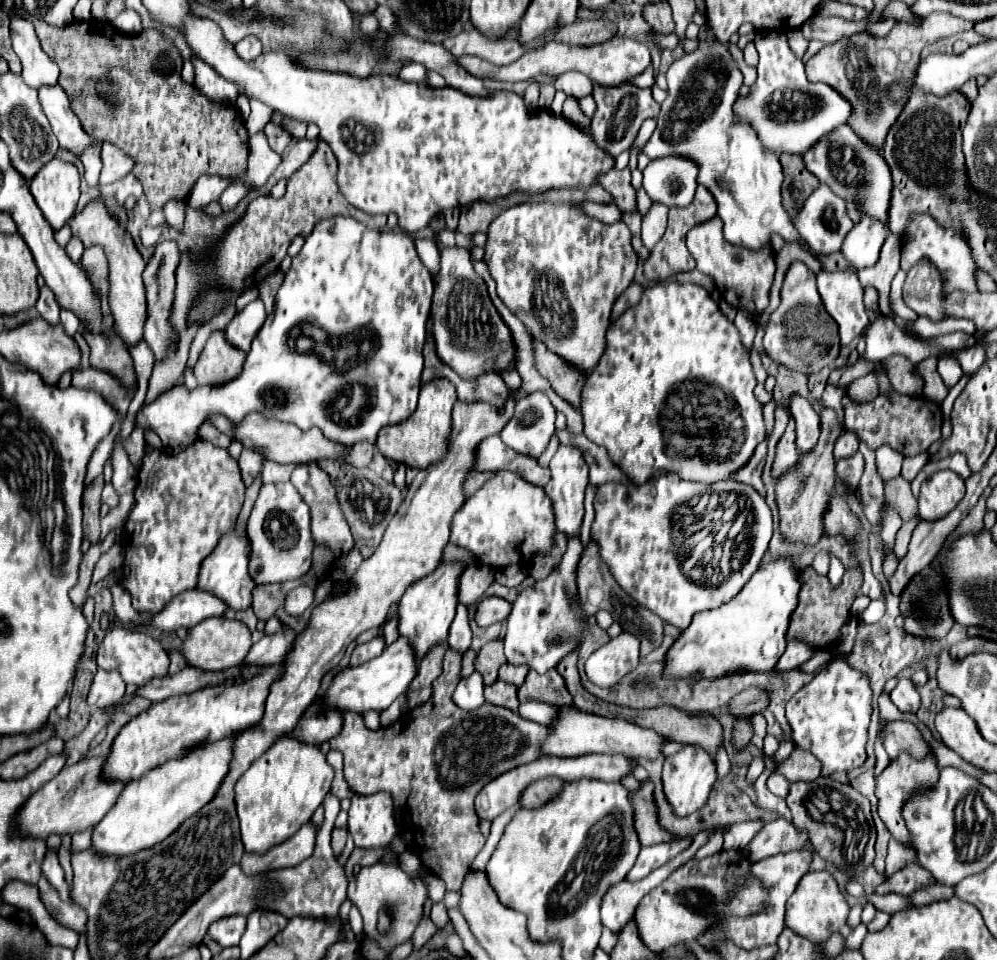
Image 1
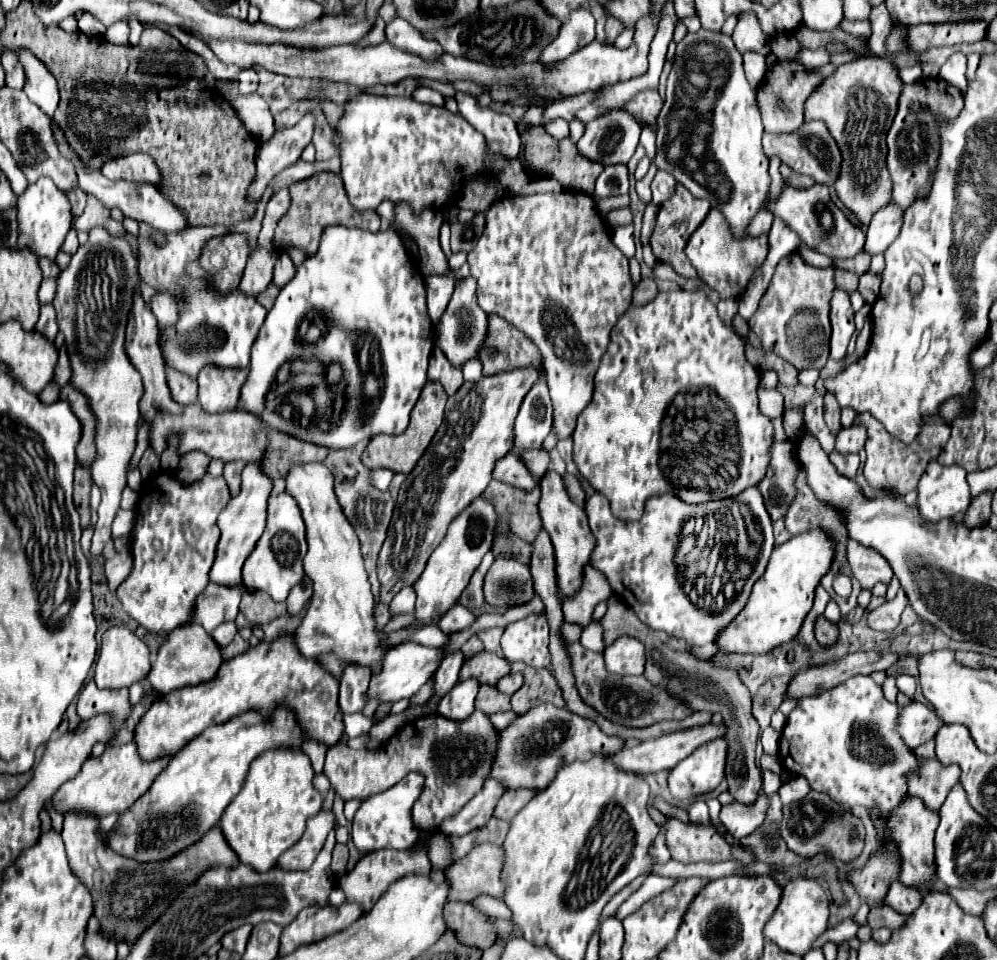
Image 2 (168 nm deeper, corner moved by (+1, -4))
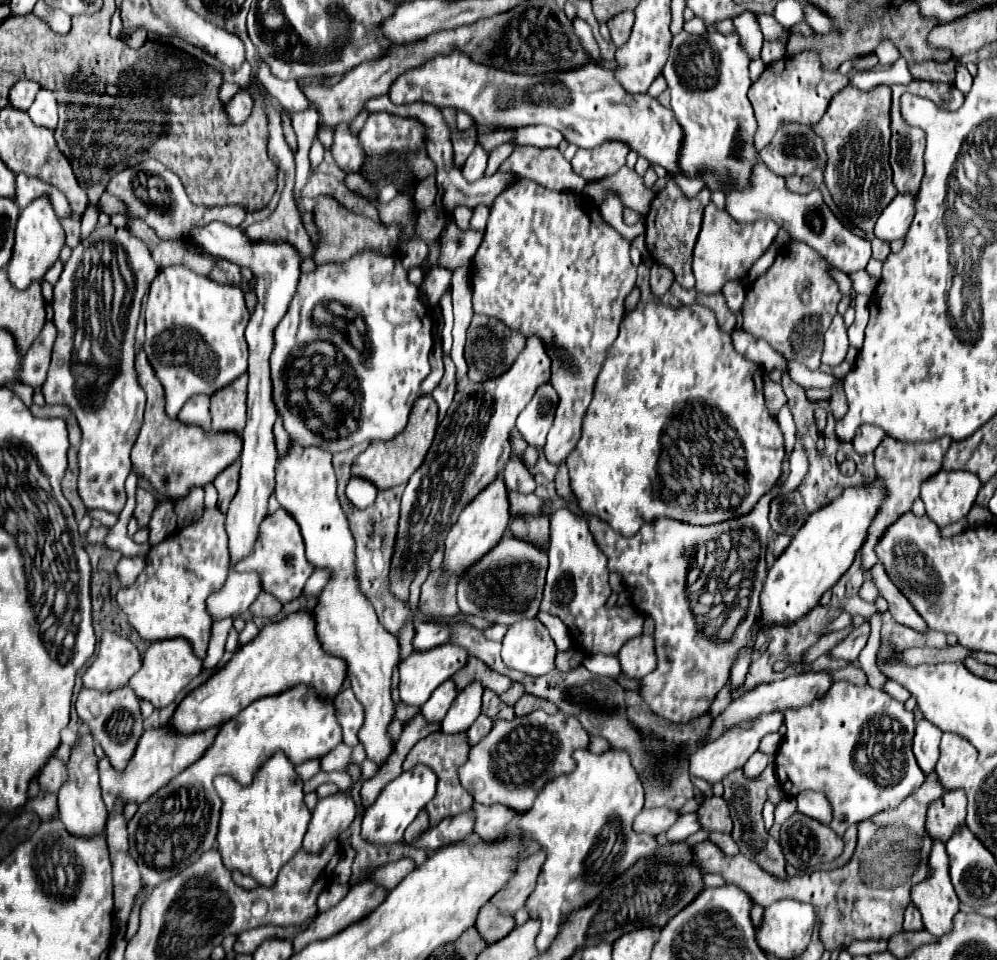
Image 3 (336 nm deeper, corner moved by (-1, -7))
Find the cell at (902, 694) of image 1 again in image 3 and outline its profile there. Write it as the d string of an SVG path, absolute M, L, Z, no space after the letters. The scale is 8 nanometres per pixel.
M928 719L916 721L916 735L912 743L912 751L916 755L918 765L922 767L924 773L934 771L934 765L938 761L938 743L942 737L942 729L930 723Z

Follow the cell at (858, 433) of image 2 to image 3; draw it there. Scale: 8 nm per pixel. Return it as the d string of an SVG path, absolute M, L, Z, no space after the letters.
M862 425L854 439L852 439L852 445L856 449L856 453L860 455L866 455L866 453L872 453L874 447L878 447L878 443L884 439L884 431L878 429L878 427L872 427L872 425Z

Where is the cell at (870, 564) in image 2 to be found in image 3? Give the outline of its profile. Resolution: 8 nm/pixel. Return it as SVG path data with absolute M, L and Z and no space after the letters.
M876 563L870 571L870 579L876 583L880 595L888 601L888 611L892 613L892 617L902 623L902 625L908 625L916 631L926 631L926 623L924 619L914 611L914 607L910 605L910 601L898 591L898 587L894 587L894 583L890 581L890 577L886 575L882 563Z

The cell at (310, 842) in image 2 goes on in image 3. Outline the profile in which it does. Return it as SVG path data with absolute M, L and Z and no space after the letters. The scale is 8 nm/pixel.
M344 793L320 799L308 823L302 851L308 855L320 853L326 847L326 843L336 839L344 829L348 829L350 821L354 819L354 813L356 805Z

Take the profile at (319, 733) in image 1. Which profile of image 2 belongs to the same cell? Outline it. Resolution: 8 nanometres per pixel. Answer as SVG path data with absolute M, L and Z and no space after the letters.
M284 634L274 642L260 642L254 648L248 648L246 652L226 660L220 666L220 672L204 684L180 688L176 692L170 692L168 698L160 698L158 702L152 704L152 708L144 714L140 724L136 726L136 744L140 750L140 756L144 760L156 760L160 756L176 754L188 740L196 738L200 732L204 732L212 724L222 724L230 720L236 714L248 712L248 710L258 710L262 714L268 714L274 704L286 702L294 710L302 730L306 736L312 740L318 740L322 744L336 744L342 738L342 714L338 710L338 678L332 676L326 668L320 666L318 658L306 658L300 654L296 644L292 644L292 634Z

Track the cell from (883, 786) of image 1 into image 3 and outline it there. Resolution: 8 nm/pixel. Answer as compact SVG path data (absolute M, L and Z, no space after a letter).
M934 839L934 843L932 843L932 851L930 851L930 859L928 859L928 877L912 887L910 897L912 897L912 903L918 907L918 911L922 913L926 931L930 931L934 937L950 931L950 923L952 923L952 917L958 913L960 901L958 901L954 887L950 883L950 877L948 877L946 849L944 849L944 843L940 839Z

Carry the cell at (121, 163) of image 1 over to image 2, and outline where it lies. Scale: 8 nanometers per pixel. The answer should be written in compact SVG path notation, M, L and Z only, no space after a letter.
M132 154L132 156L120 156L102 166L104 176L108 180L136 180L136 182L148 182L156 188L162 184L160 170L152 156L148 154Z

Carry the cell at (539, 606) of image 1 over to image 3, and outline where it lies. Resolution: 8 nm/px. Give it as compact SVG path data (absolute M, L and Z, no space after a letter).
M538 617L512 623L502 641L502 661L510 669L544 675L554 667L556 645Z

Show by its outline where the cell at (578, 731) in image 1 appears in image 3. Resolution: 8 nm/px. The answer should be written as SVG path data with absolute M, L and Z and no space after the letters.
M532 711L524 717L514 717L512 721L496 721L490 735L486 735L486 739L482 739L478 745L470 749L468 761L460 767L460 783L474 795L476 803L482 803L482 805L502 803L516 811L528 811L536 795L550 779L574 771L576 761L572 753L576 749L586 749L588 745L590 745L588 731L578 723L578 719L564 713L548 715L544 711Z

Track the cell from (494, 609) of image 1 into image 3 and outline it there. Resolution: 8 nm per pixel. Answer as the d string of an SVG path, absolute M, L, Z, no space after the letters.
M416 623L416 635L414 635L414 649L426 651L430 647L438 647L444 643L450 643L452 637L452 625L448 623Z

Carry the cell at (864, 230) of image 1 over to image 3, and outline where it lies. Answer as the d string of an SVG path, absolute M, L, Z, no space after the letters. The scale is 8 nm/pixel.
M896 195L894 201L882 211L876 221L874 235L886 243L894 239L904 239L912 217L914 217L914 199L916 195Z

